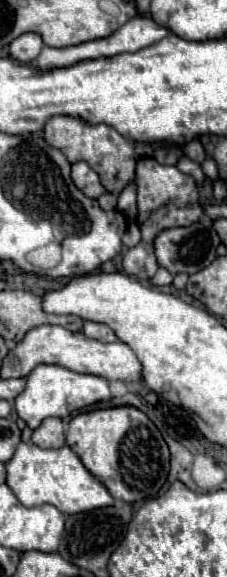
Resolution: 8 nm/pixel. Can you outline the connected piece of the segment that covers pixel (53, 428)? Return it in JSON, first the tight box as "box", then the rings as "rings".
{"box":[31,417,65,447],"rings":[[[49,417],[45,419],[35,431],[31,441],[39,447],[63,447],[65,445],[65,431],[63,431],[63,421]]]}

